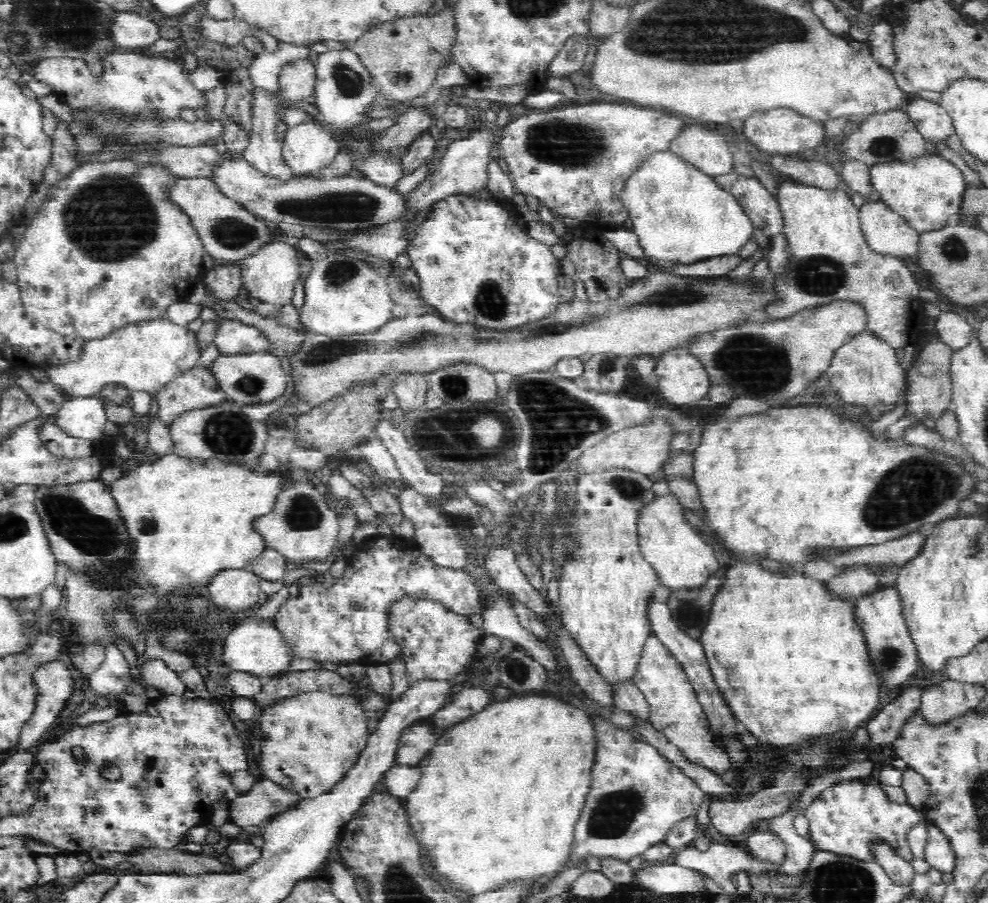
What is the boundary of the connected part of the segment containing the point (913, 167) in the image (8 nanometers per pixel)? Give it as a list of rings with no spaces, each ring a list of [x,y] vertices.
[[[924,152],[908,160],[895,160],[871,168],[876,196],[895,209],[918,231],[942,228],[952,214],[963,210],[963,196],[969,184],[962,172],[942,155]]]

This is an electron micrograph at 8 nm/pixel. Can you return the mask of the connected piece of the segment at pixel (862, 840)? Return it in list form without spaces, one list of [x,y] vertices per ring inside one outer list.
[[[854,782],[854,784],[840,784],[834,786],[826,792],[822,792],[818,799],[813,802],[806,809],[804,814],[808,819],[808,834],[807,842],[815,849],[816,852],[828,852],[829,855],[847,855],[860,860],[867,860],[872,862],[871,855],[869,854],[869,844],[867,844],[867,837],[870,834],[879,834],[882,839],[888,840],[892,844],[892,848],[896,850],[899,856],[909,863],[912,862],[912,852],[910,851],[908,842],[906,841],[906,832],[912,827],[924,825],[924,816],[920,809],[913,808],[908,804],[895,804],[890,802],[882,793],[878,786],[874,786],[871,782]]]

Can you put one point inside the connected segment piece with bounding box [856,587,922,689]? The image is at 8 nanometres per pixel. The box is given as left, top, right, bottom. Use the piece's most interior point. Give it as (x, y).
(893, 650)

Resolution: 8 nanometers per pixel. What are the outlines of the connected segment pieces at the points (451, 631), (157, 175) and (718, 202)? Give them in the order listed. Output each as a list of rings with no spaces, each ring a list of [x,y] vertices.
[[[410,599],[396,603],[391,616],[391,628],[403,641],[400,656],[405,661],[408,678],[414,681],[452,681],[474,662],[476,643],[484,631],[472,625],[460,615],[448,614],[444,607],[434,602],[412,603]]]
[[[131,158],[86,163],[84,166],[76,167],[68,176],[45,190],[46,197],[38,211],[29,215],[25,220],[25,230],[18,240],[11,260],[16,267],[16,283],[21,292],[21,300],[28,313],[32,314],[32,317],[36,318],[45,328],[57,334],[84,338],[87,342],[103,338],[131,323],[165,318],[166,308],[174,302],[185,300],[188,290],[195,286],[205,272],[201,259],[204,248],[198,231],[183,208],[171,200],[171,192],[174,190],[172,186],[178,184],[180,179],[182,177],[172,172],[167,165],[160,164],[159,161],[136,161]]]
[[[669,150],[656,152],[647,160],[644,166],[640,166],[640,170],[636,170],[628,178],[621,196],[644,258],[661,270],[668,271],[674,265],[690,266],[711,258],[736,254],[748,240],[754,238],[752,230],[755,224],[740,206],[738,199],[732,193],[726,192],[716,182],[715,177],[688,164]]]

